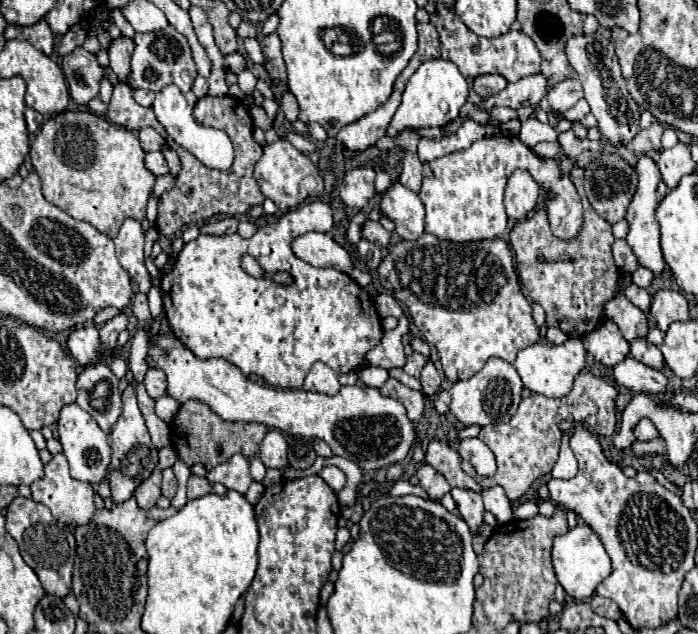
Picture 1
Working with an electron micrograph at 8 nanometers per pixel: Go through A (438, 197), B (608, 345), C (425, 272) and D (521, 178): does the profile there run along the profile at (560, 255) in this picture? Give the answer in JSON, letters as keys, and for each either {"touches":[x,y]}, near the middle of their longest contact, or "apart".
{"A":{"touches":[582,213]},"B":{"touches":[593,329]},"C":{"touches":[517,273]},"D":{"touches":[527,215]}}

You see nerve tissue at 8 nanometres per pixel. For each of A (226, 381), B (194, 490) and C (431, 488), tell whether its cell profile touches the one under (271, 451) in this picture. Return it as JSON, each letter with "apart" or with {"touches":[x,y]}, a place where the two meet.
{"A":{"touches":[277,430]},"B":"apart","C":"apart"}

